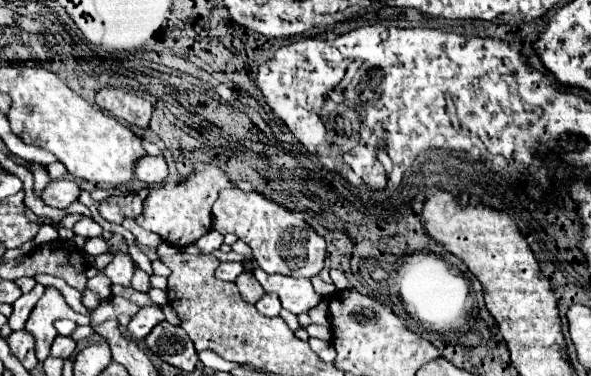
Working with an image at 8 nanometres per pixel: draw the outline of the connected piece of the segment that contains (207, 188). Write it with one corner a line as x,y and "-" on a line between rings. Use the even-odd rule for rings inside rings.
194,161
192,173
182,183
166,183
162,187
148,189
144,199
144,211
136,217
136,223
148,231
154,231
162,241
180,249
194,245
202,235
212,229
212,205
222,189
236,187
230,177
216,165
206,161

